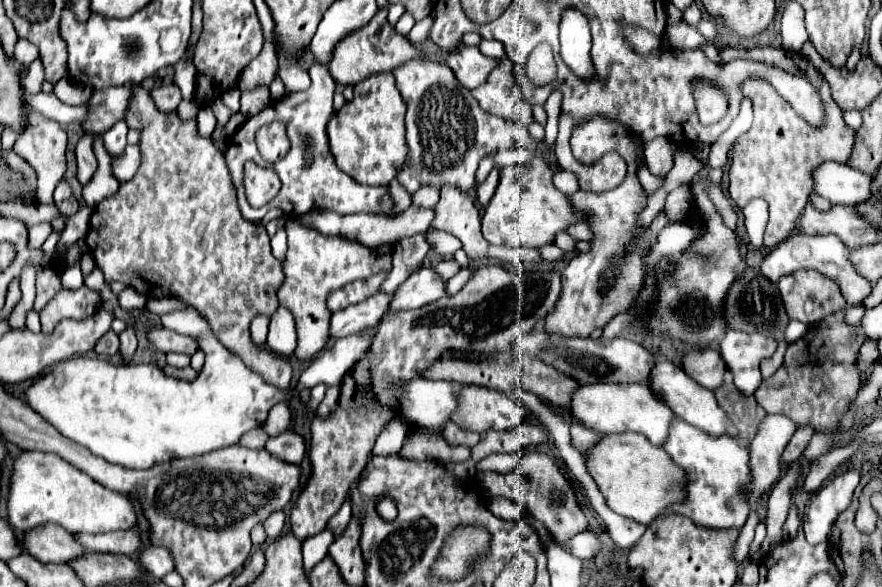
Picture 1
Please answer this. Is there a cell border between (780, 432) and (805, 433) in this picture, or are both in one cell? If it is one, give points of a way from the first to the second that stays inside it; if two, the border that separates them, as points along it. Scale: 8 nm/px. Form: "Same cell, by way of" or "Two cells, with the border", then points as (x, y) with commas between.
Two cells, with the border (784, 468), (781, 466), (780, 459), (797, 429)

